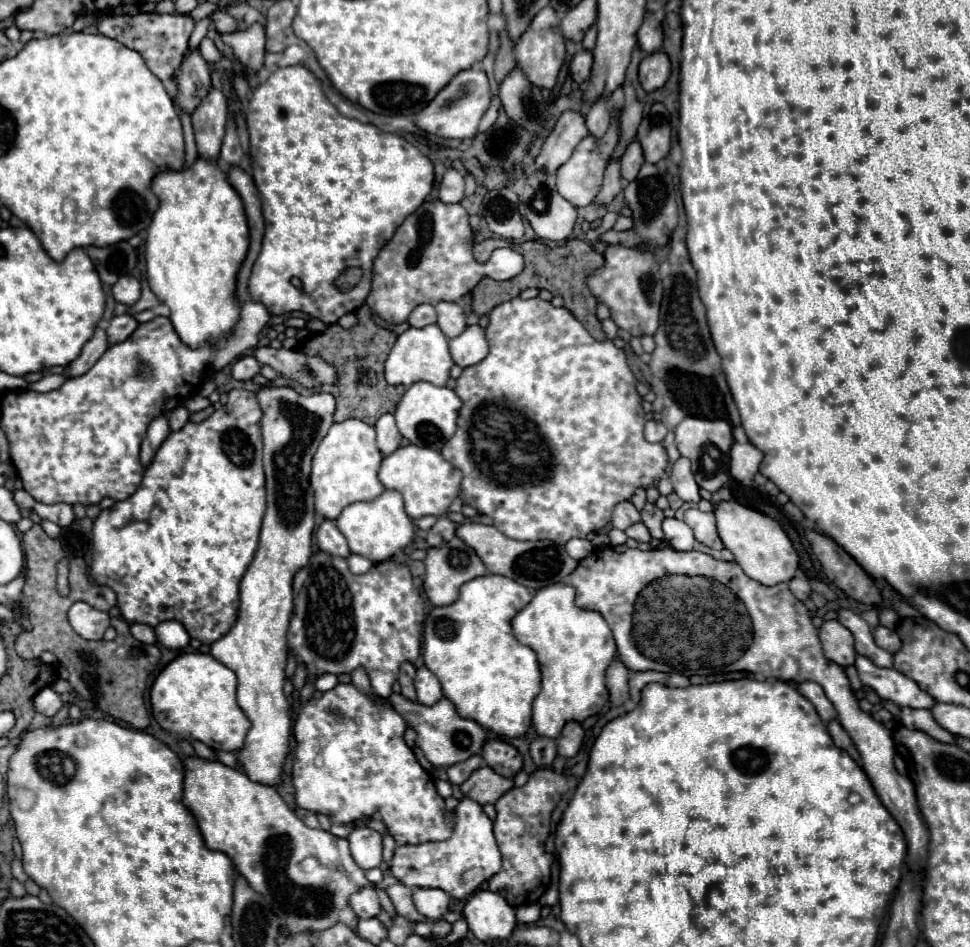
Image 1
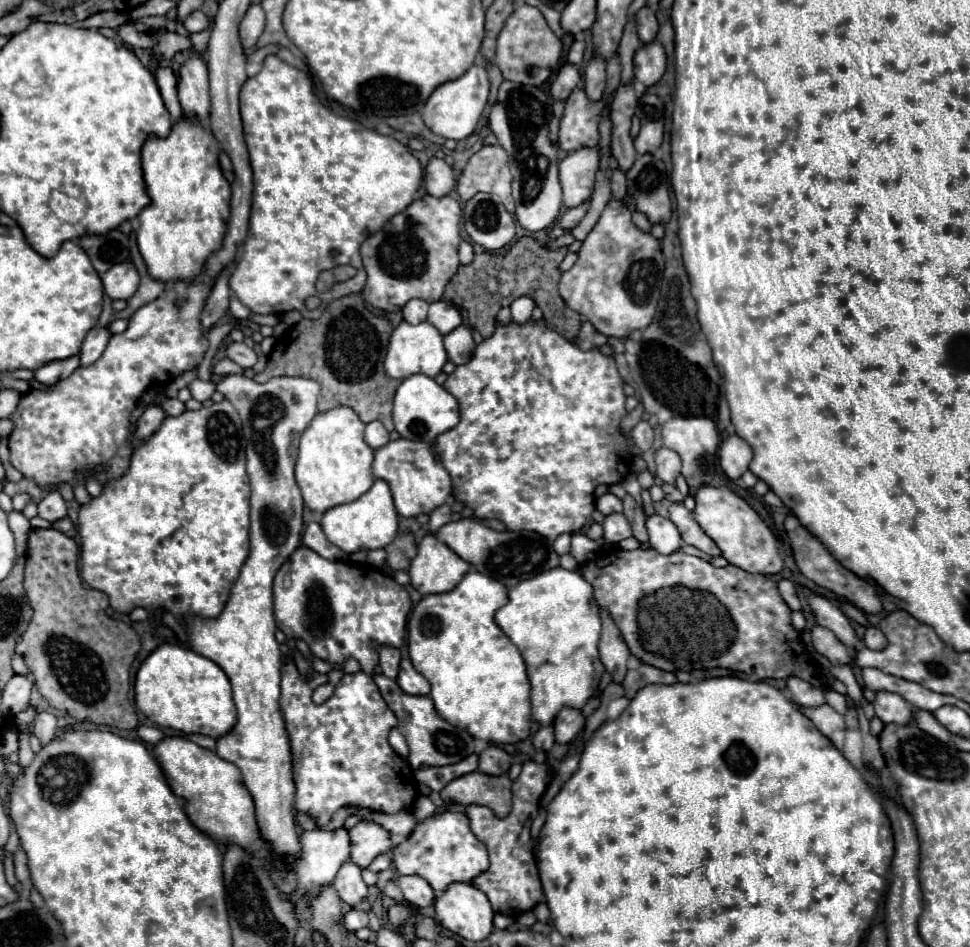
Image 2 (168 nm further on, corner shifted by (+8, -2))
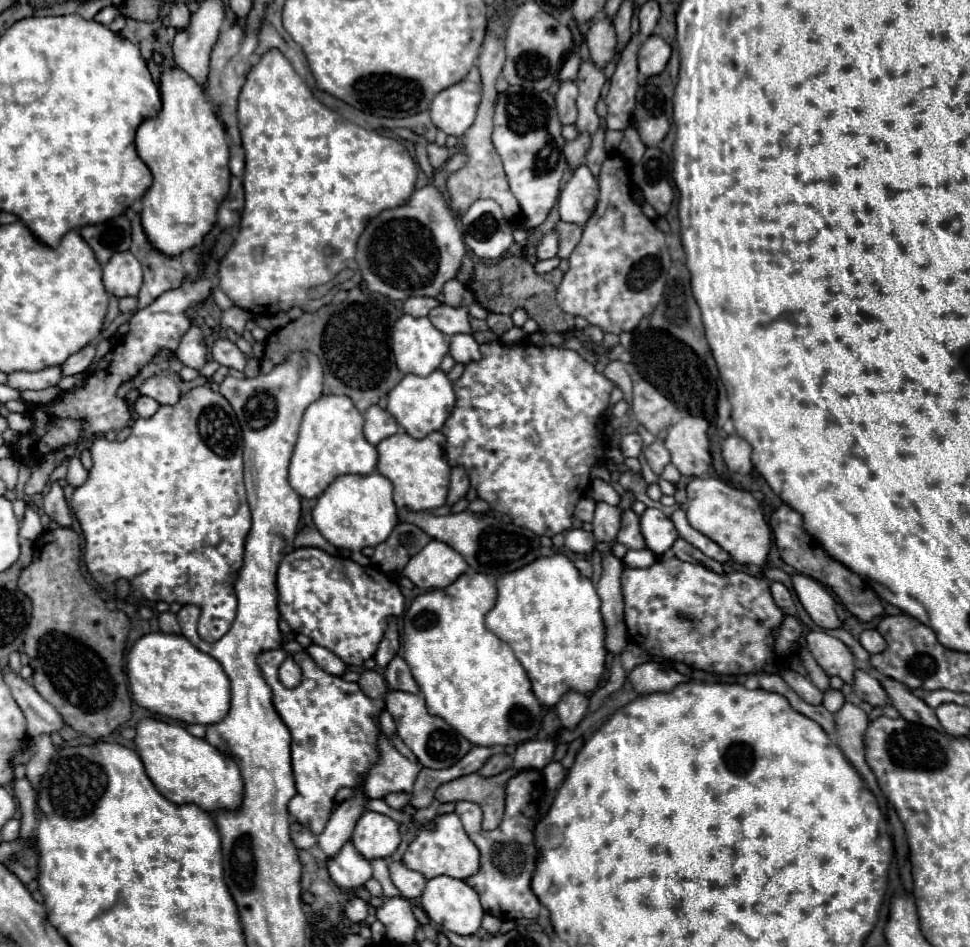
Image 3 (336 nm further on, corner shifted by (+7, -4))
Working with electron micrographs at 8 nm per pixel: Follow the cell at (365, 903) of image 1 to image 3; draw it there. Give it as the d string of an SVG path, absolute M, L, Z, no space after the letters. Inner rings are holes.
M345 843L339 855L327 861L327 869L335 885L341 889L359 889L371 879L369 861L361 857L351 843Z

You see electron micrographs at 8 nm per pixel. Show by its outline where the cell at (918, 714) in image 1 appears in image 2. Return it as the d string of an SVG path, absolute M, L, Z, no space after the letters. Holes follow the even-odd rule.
M878 691L872 705L882 723L912 723L912 705L898 693Z

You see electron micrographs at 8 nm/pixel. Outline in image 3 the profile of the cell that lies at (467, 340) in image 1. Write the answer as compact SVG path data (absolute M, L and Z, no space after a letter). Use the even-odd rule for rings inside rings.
M459 333L459 335L453 335L451 337L451 347L449 347L449 355L457 361L457 363L463 363L467 365L469 361L479 361L481 359L481 353L479 353L479 345L477 341L473 339L473 335L465 335L465 333Z

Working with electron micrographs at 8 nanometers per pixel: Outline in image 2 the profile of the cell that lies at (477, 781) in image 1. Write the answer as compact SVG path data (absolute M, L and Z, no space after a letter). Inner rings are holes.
M472 771L468 775L462 775L460 779L454 779L448 783L440 797L446 805L460 803L460 805L486 805L494 811L496 817L506 817L512 809L512 793L510 793L512 781L508 775L484 775L478 771Z

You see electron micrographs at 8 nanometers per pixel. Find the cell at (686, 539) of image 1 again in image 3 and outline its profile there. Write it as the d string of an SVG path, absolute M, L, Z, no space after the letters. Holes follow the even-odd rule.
M647 509L641 515L641 533L647 547L655 555L663 555L665 551L669 551L673 547L673 541L677 541L679 537L673 521L659 509Z

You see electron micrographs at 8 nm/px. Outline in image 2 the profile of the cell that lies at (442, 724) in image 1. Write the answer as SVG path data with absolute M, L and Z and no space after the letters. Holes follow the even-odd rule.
M378 675L376 683L378 683L378 689L380 689L382 697L386 699L388 707L394 711L394 715L398 719L398 729L406 737L406 743L410 747L408 763L410 763L412 769L418 769L420 765L450 765L450 763L458 763L460 759L466 759L468 755L474 753L472 735L468 735L464 729L458 729L458 727L450 725L448 721L440 719L436 715L434 703L432 703L432 699L428 695L424 695L424 697L408 695L408 693L404 693L398 687L398 683L394 679L388 679L384 675Z

